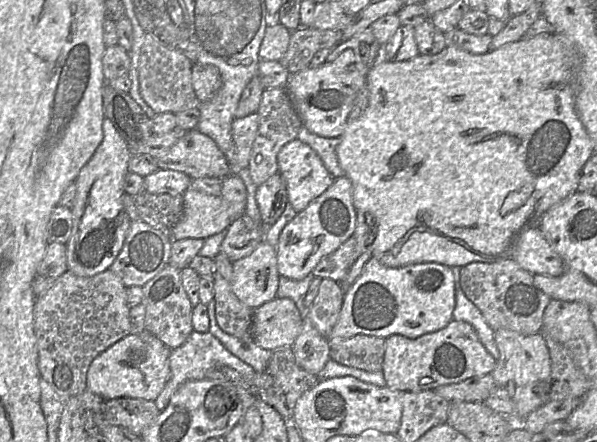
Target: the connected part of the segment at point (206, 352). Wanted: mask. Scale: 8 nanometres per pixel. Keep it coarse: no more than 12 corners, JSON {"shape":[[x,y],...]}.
{"shape":[[192,331],[171,351],[170,377],[154,400],[162,412],[184,382],[215,367],[252,387],[255,370],[211,333]]}

